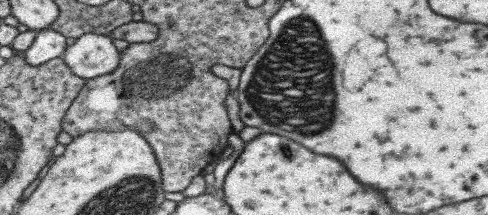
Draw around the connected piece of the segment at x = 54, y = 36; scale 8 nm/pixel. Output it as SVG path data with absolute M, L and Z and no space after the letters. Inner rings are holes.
M48 28L36 32L32 44L24 50L22 55L29 67L41 66L49 60L61 57L65 47L67 47L65 38Z

